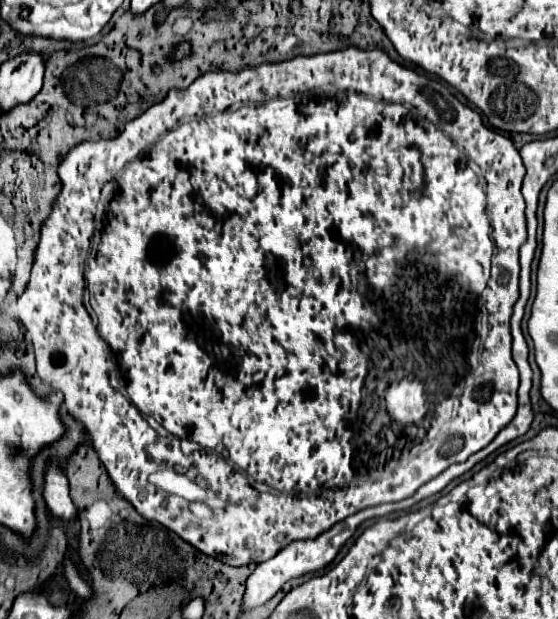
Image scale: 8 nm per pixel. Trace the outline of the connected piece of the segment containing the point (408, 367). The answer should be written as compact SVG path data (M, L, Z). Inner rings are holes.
M351 46L315 56L295 56L285 62L263 62L261 66L243 68L239 72L207 72L189 88L169 90L163 102L131 120L115 140L81 142L73 146L61 160L57 174L63 188L55 198L51 214L41 226L31 280L17 302L19 318L35 344L37 378L47 394L53 390L63 392L63 408L85 426L91 446L97 450L111 482L115 484L115 492L143 518L155 520L173 530L199 552L229 566L265 562L293 540L315 538L363 508L409 498L419 486L437 478L451 464L465 462L471 454L485 448L515 416L519 372L511 358L509 318L513 304L519 298L519 248L527 240L525 202L521 196L525 168L521 156L509 138L485 128L481 116L459 102L441 82L393 62L383 50L361 50ZM111 181L114 181L113 190L111 194L105 194L101 224L97 224L95 230L93 219L101 188ZM87 246L86 288L91 294L91 308L97 312L99 332L83 304L83 266ZM483 296L487 298L485 308L489 312L489 334L485 340L475 324L481 322L479 312ZM107 346L115 352L117 370ZM471 356L481 360L477 372L475 364L471 364ZM439 364L443 374L447 364L451 370L447 372L449 376L439 376ZM113 372L119 372L123 388L111 384ZM393 382L397 382L397 400L395 412L389 412L387 400L391 398ZM143 416L153 416L165 430L171 430L181 440L189 438L203 449L185 455L179 440L158 436ZM213 450L227 462L233 462L247 476L271 486L283 496L259 496L259 500L263 500L259 504L253 504L253 496L240 500L229 497L230 466L227 464L227 470L225 464L221 477L214 476L210 469L204 471L206 463L202 462L203 458L196 457L212 455L208 452ZM221 499L226 503L222 508L218 505Z

